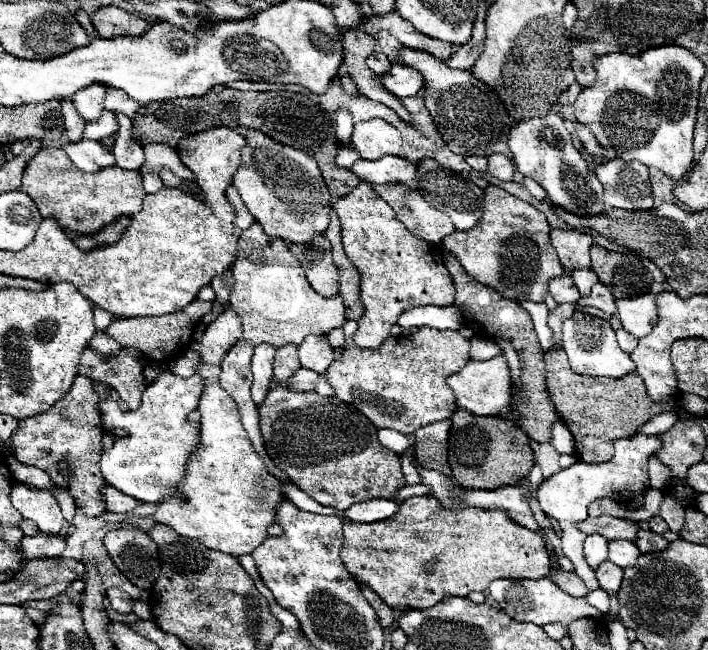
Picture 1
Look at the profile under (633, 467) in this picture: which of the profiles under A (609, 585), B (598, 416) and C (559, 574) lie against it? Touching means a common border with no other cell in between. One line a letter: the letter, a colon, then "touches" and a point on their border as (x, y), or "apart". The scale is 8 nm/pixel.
A: touches (597, 579)
B: touches (613, 451)
C: touches (582, 581)

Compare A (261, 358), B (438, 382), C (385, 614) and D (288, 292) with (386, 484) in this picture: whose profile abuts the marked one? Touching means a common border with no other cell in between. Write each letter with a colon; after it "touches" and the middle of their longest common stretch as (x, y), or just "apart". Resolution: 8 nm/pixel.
A: touches (273, 378)
B: touches (359, 410)
C: apart
D: touches (287, 343)

